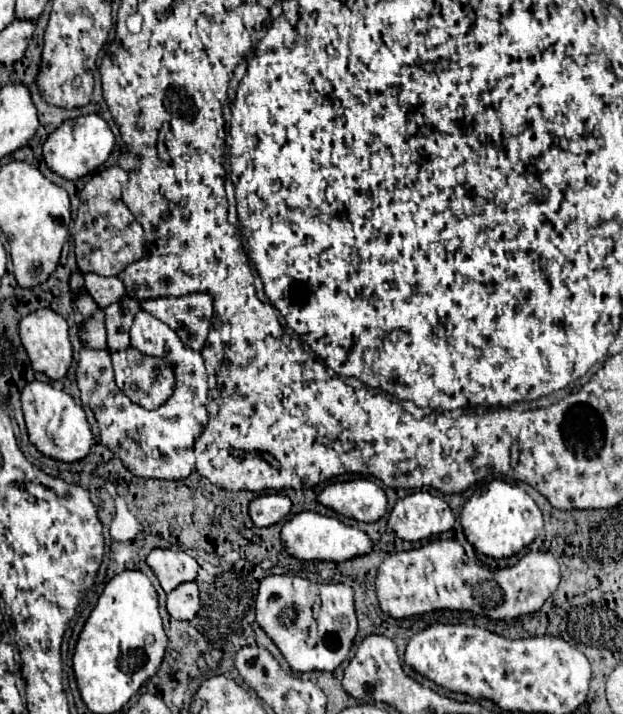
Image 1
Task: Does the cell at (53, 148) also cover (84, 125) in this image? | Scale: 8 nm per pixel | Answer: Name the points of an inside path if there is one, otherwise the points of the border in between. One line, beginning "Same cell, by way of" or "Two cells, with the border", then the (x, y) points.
Same cell, by way of (72, 154)

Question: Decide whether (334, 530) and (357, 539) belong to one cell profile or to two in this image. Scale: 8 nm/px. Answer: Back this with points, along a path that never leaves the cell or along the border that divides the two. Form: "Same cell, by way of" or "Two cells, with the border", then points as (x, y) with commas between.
Same cell, by way of (347, 533)

